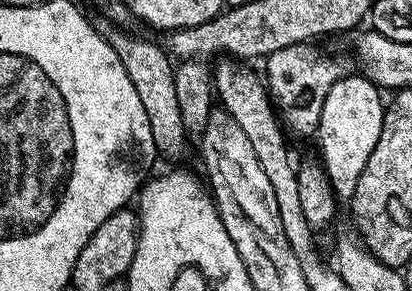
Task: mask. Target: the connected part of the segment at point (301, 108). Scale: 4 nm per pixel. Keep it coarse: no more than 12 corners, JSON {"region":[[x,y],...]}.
{"region":[[296,43],[263,63],[269,98],[297,135],[316,132],[343,60]]}

